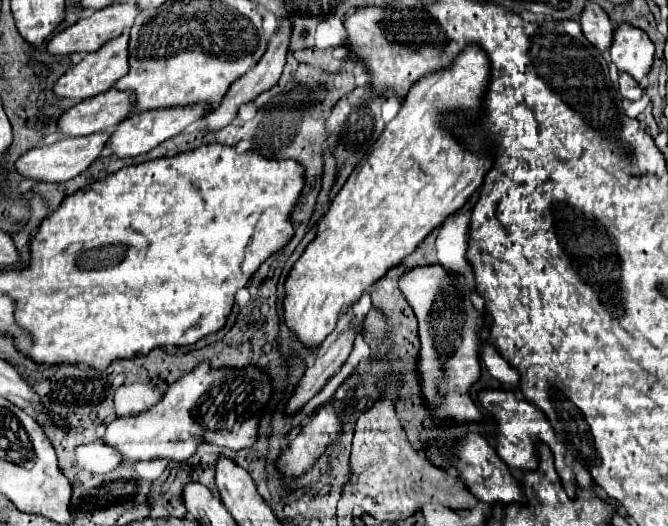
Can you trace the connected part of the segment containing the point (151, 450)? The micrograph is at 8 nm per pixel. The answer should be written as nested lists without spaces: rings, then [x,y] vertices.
[[[209,362],[197,364],[189,374],[169,386],[163,400],[153,408],[137,414],[137,416],[119,416],[107,424],[103,442],[111,448],[119,450],[125,460],[153,460],[153,458],[167,458],[173,462],[181,462],[191,458],[197,452],[197,444],[211,440],[209,434],[215,434],[215,444],[225,446],[231,450],[251,448],[259,436],[259,418],[261,412],[273,396],[273,382],[271,378],[255,364],[247,368],[211,368]]]

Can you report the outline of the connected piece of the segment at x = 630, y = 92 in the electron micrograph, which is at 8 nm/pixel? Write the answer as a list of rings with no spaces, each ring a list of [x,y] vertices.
[[[621,74],[619,76],[619,92],[623,98],[627,100],[639,100],[643,96],[643,90],[641,86],[629,76],[629,74]]]

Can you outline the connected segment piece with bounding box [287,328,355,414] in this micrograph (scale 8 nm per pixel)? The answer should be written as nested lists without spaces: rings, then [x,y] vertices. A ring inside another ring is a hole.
[[[355,328],[341,334],[327,350],[323,350],[323,354],[321,352],[317,354],[313,364],[307,368],[299,388],[289,400],[289,406],[287,406],[289,414],[295,414],[297,410],[301,410],[327,384],[327,380],[339,372],[339,368],[345,364],[347,356],[353,350],[353,334],[355,334]]]

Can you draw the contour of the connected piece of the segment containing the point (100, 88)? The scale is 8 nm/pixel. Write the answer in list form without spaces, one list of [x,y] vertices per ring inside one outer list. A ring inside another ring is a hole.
[[[129,32],[121,34],[119,38],[109,40],[97,52],[87,54],[79,64],[71,66],[55,84],[55,94],[61,98],[91,98],[101,92],[107,92],[121,76],[129,72]]]

